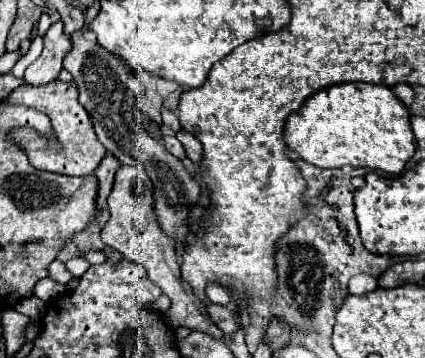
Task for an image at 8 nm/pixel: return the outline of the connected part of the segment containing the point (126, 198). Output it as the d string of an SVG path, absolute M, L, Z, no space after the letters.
M123 164L115 174L115 182L113 182L113 190L107 198L107 206L109 206L111 216L101 230L101 240L107 246L111 246L113 250L117 250L121 256L125 256L125 258L133 260L135 264L139 264L141 268L145 268L149 280L153 284L157 284L165 296L171 298L173 304L163 314L163 320L169 326L187 326L191 330L201 330L215 338L223 338L221 332L217 332L213 328L213 322L209 320L209 316L205 316L205 306L193 296L193 290L189 288L189 284L185 284L185 280L181 280L177 254L175 254L175 242L171 236L167 236L161 230L161 226L157 222L157 214L153 210L153 184L151 184L149 176L145 176L145 172L137 166Z

